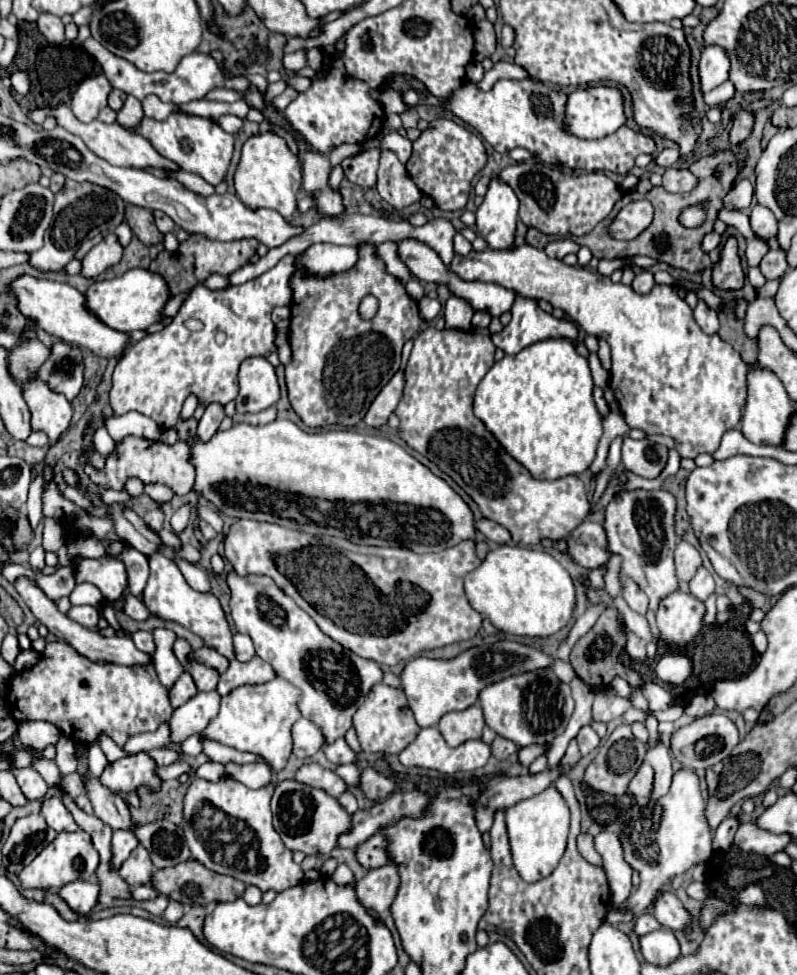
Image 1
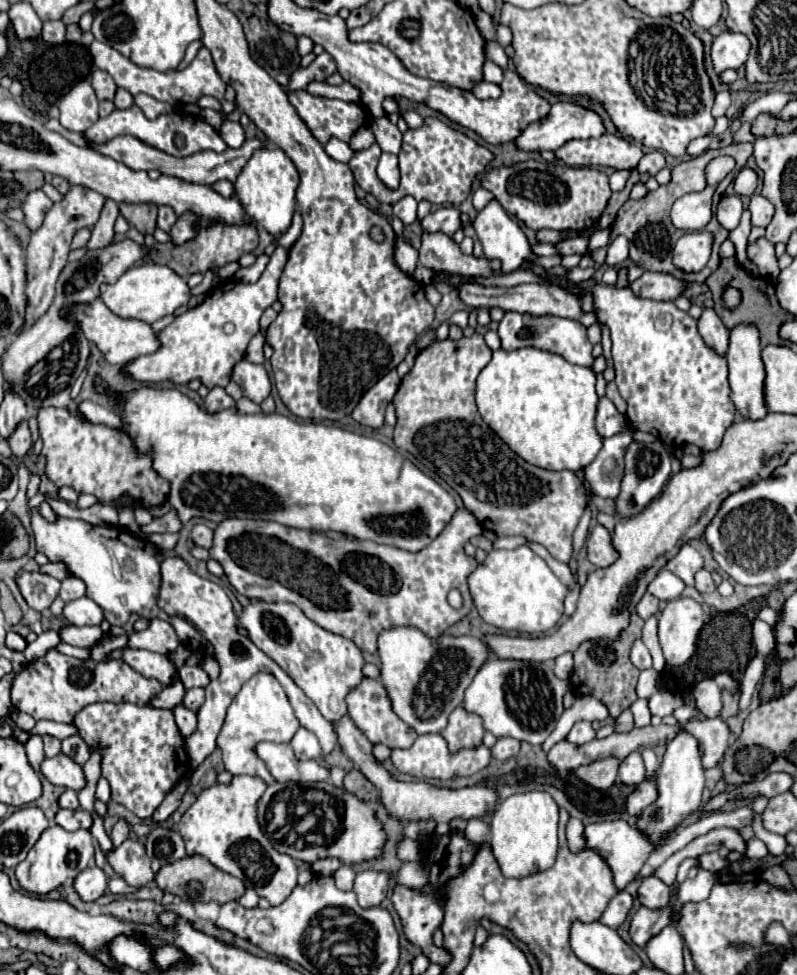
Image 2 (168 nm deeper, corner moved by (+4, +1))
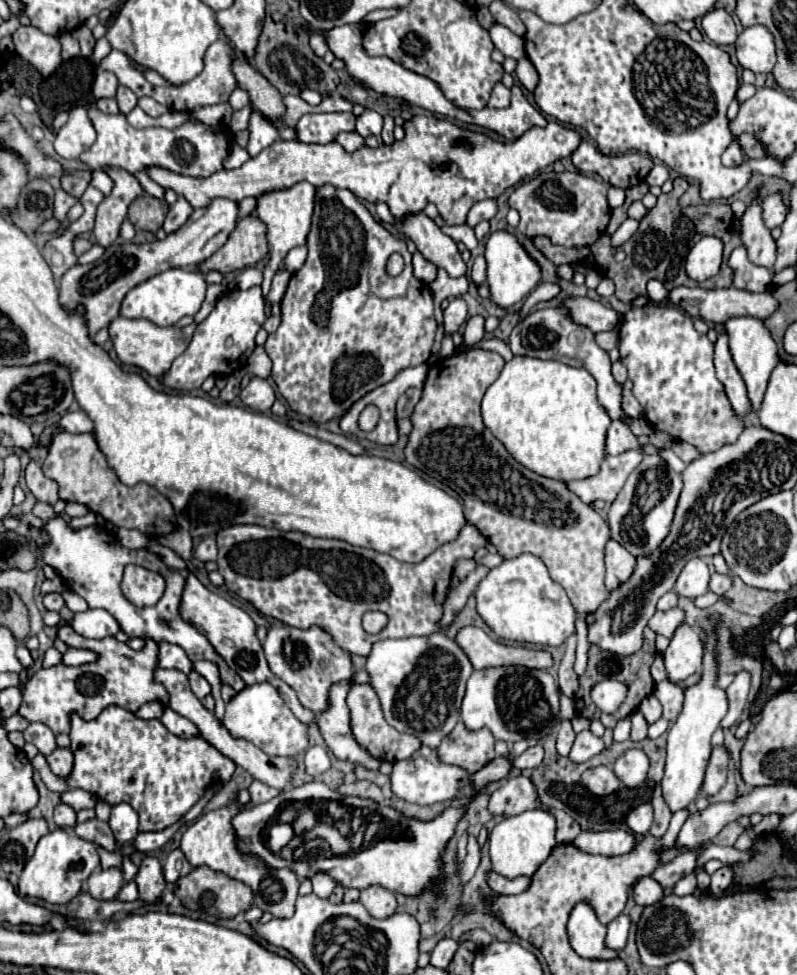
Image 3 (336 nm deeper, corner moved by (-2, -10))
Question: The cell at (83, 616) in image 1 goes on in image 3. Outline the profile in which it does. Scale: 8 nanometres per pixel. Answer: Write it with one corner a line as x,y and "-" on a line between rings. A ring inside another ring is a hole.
88,609
84,613
76,613
70,625
86,639
104,639
120,631
120,625
106,609

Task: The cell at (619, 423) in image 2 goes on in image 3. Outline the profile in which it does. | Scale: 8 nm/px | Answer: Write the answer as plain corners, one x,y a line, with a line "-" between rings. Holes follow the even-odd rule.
612,421
610,429
606,433
606,453
620,455
628,449
638,449
636,435
622,421

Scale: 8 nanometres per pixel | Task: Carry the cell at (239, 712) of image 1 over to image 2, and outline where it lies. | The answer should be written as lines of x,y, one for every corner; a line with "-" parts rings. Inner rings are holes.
266,672
254,674
242,686
242,690
234,696
234,700
226,712
224,726
218,734
218,748
224,754
226,770
232,774
260,776
266,784
274,784
274,778
268,774
268,770
260,764
260,760
256,760
256,756
252,756
252,744
258,744
260,740
268,740
274,744
290,742
298,728
300,728
298,718
296,718
292,706
288,704
288,698
284,696
284,690
280,688
278,680

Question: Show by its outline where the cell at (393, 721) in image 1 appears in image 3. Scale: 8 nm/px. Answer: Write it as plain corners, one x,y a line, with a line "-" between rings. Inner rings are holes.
354,683
352,689
350,689
350,693
348,693
346,703
348,703
348,707
350,707
350,725
352,725
354,739
356,739
370,755
374,755
376,759
396,763
396,761
402,761
402,759
412,757
412,753
420,749
422,743
420,743
414,735
406,735
406,733
394,731
394,727
390,727
390,725
386,723
386,719
384,719
384,715
382,715
380,699
378,699
376,691
374,691
370,685

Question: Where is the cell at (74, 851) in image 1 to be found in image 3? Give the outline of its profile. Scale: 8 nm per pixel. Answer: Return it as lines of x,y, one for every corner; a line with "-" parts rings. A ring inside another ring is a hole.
56,829
38,841
34,857
30,859
30,863
26,863
20,875
18,893
26,897
38,897
54,905
66,905
70,899
78,895
82,883
98,867
100,867
100,859
98,859
94,843
84,841
64,829

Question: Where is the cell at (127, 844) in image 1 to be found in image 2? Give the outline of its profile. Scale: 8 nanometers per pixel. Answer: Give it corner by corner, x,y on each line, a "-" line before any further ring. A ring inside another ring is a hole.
118,820
118,822
114,824
114,828
112,828
110,838
112,838
112,842
114,842
116,846
120,846
120,844
122,844
122,842
128,838
128,832
130,832
128,824
126,824
124,820

